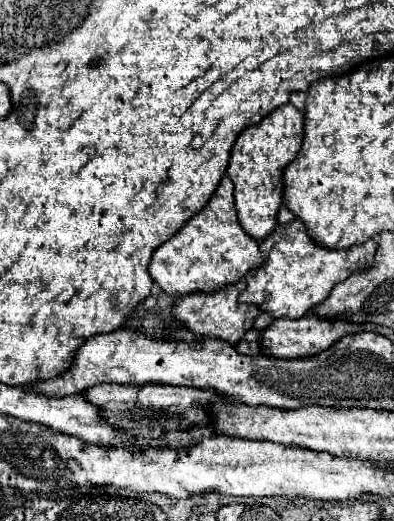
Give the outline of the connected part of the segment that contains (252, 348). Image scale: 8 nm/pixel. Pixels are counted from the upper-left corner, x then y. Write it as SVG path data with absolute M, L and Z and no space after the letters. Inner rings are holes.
M251 328L251 330L241 338L241 342L239 342L235 348L237 348L241 354L249 354L249 356L259 354L259 350L263 350L263 348L261 348L261 330Z

